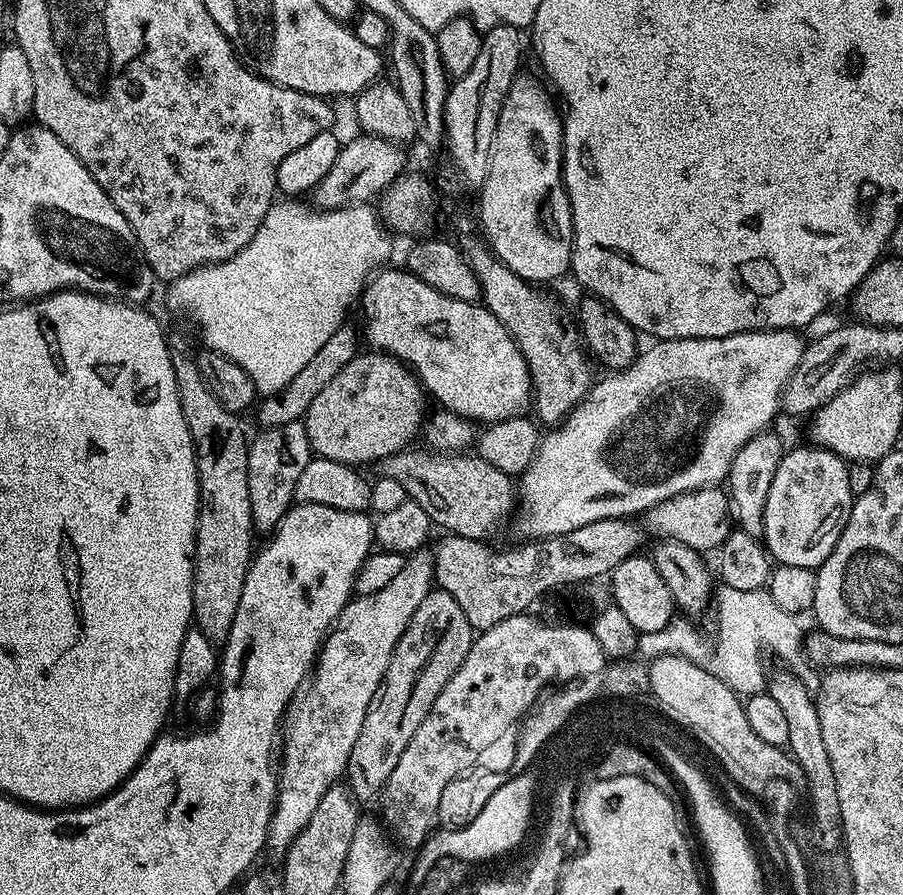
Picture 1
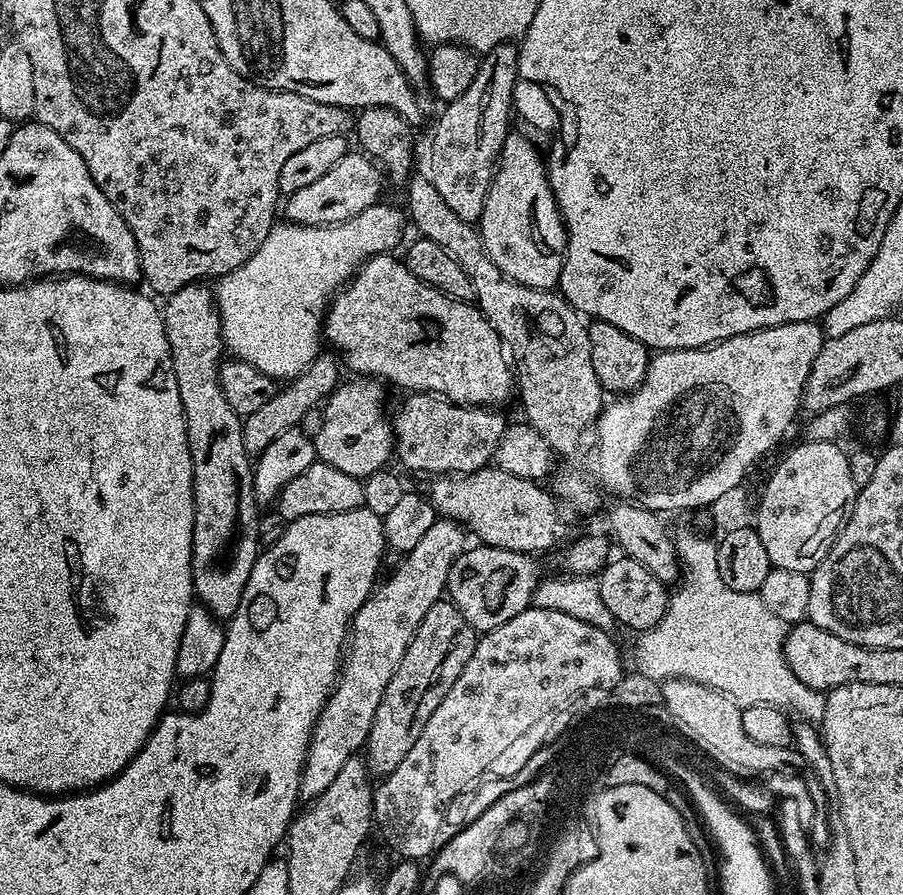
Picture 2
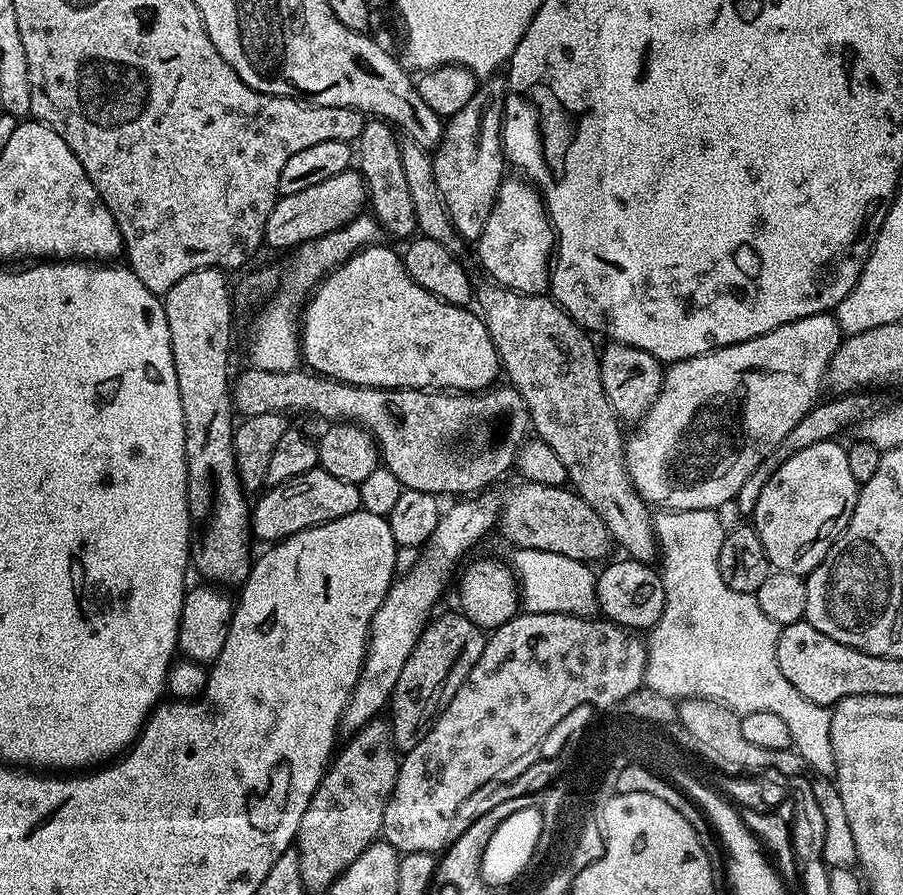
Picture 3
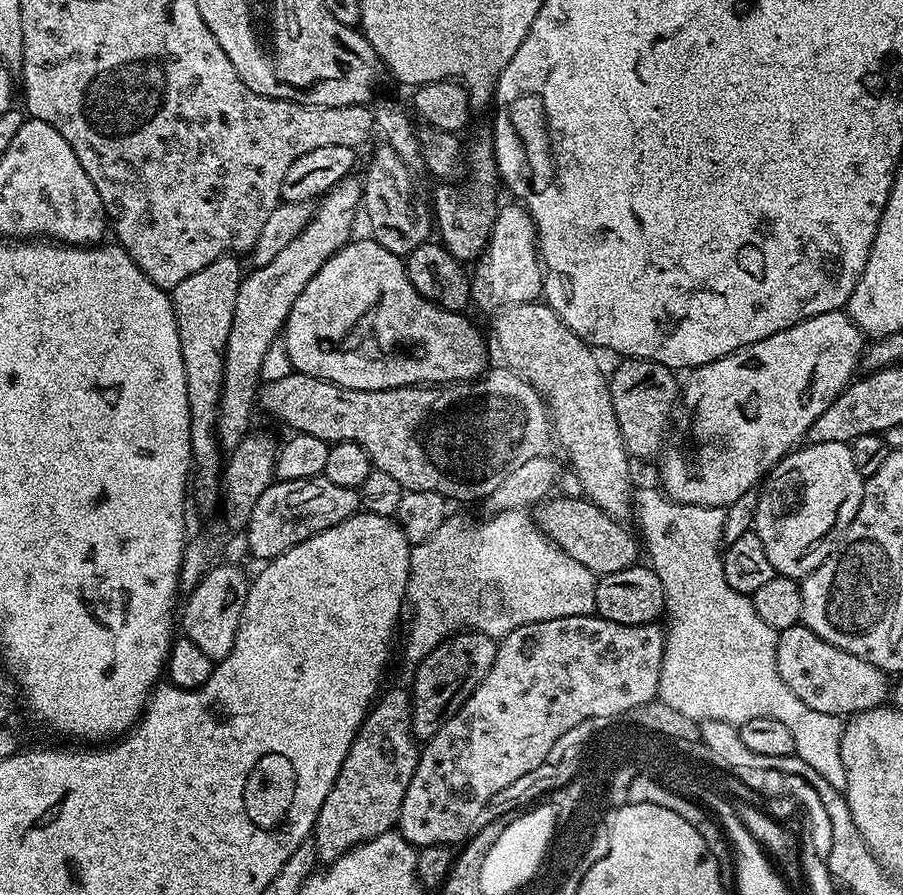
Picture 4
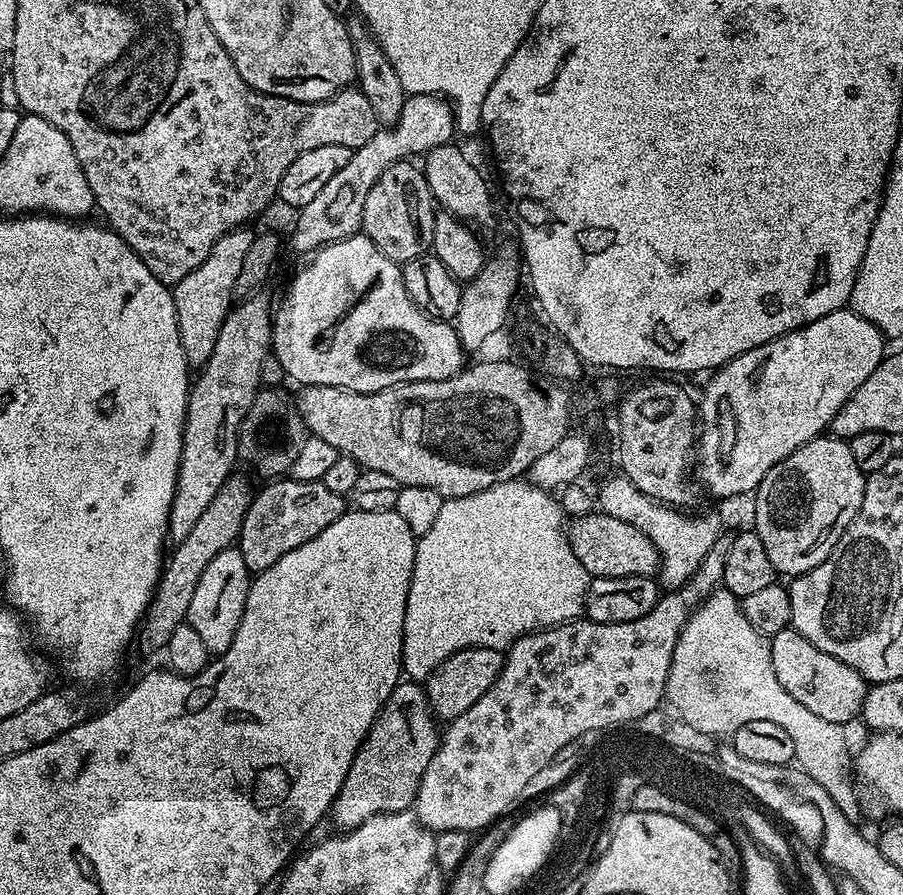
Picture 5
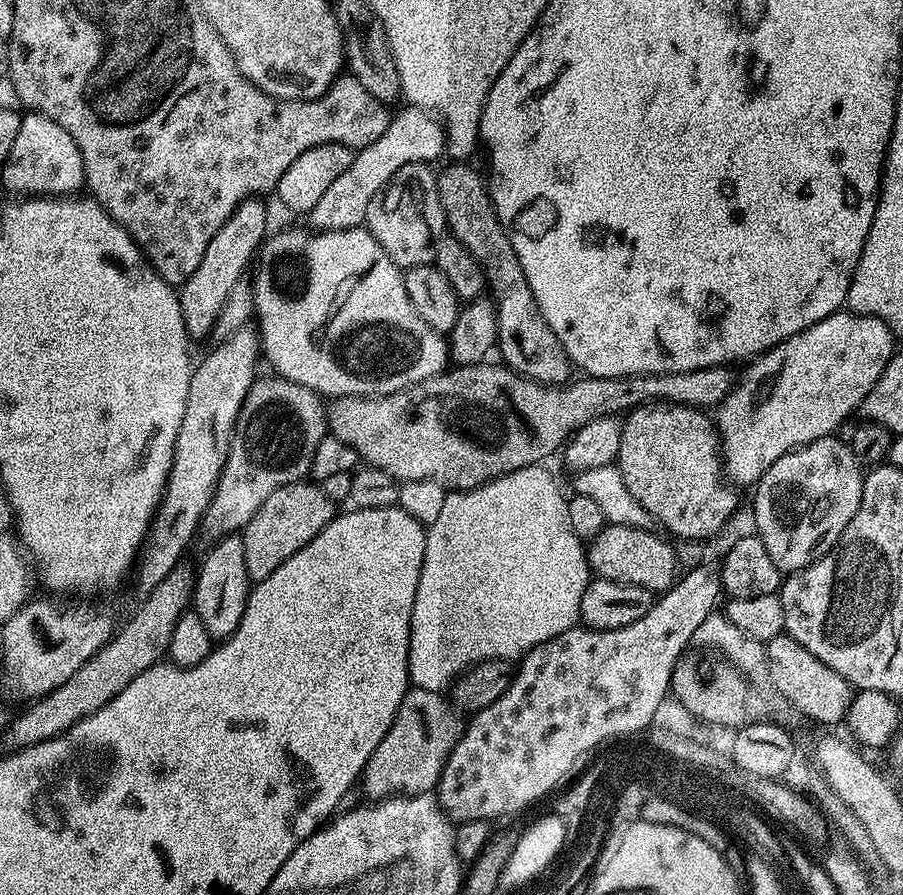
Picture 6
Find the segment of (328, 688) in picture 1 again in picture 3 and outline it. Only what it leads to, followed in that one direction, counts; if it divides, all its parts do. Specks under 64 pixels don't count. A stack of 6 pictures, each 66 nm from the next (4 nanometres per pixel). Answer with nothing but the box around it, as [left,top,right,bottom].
[342,490,502,733]

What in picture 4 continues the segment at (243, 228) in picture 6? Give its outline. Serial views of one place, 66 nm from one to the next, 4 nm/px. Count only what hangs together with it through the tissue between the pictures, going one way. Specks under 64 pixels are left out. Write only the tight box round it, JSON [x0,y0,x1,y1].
[171,254,242,509]

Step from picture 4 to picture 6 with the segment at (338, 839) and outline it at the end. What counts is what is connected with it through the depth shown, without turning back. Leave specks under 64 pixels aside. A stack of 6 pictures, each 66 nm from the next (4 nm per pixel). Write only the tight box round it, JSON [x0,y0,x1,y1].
[358,687,465,801]

